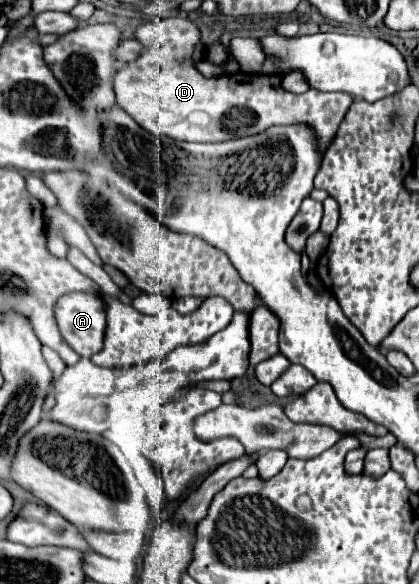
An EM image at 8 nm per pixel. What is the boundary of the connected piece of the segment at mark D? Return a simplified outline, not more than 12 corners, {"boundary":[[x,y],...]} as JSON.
{"boundary":[[187,18],[137,28],[147,50],[115,74],[115,102],[185,142],[305,122],[327,148],[353,98],[205,78],[183,62]]}

